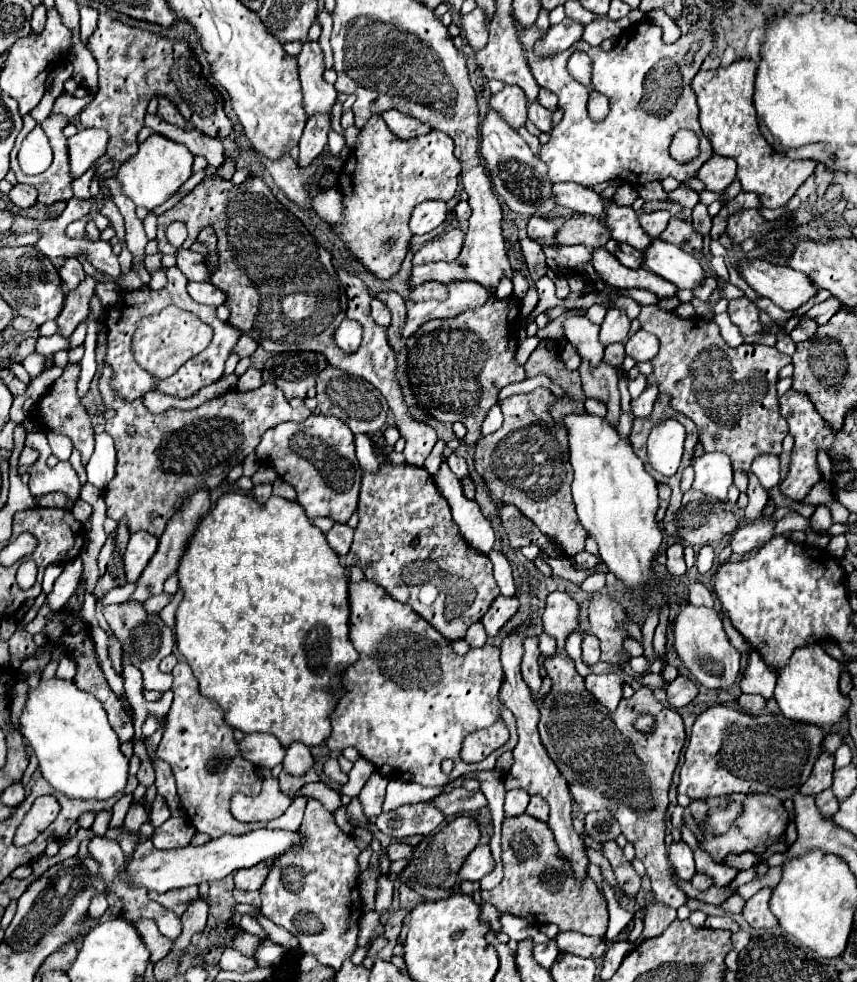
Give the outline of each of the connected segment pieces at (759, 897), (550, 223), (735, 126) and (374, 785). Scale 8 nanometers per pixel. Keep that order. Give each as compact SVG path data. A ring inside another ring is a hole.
M762 888L758 894L754 894L750 900L746 900L744 906L744 918L754 928L772 928L778 924L776 916L768 908L770 902L770 888Z
M532 216L528 220L528 224L526 224L526 230L528 230L530 238L536 238L536 240L540 240L544 244L554 246L554 230L556 230L554 220L542 218L542 216Z
M736 60L726 68L700 70L692 80L692 88L698 96L702 132L712 142L714 152L720 156L734 158L738 162L736 178L740 180L746 192L756 192L760 196L762 206L780 208L788 204L788 200L796 194L796 190L814 172L816 162L790 160L778 154L776 150L772 150L772 146L762 138L758 130L756 110L752 104L754 74L756 74L756 64L752 60Z
M374 772L368 778L368 782L364 784L362 792L358 794L358 800L360 800L362 810L364 810L366 816L378 816L382 812L382 802L384 802L387 785L388 778L384 778L378 772Z

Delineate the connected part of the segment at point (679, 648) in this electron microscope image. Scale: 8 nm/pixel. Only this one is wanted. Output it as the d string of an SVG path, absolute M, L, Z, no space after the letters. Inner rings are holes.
M684 602L674 616L672 624L674 632L674 650L678 658L684 662L684 666L692 672L692 676L706 688L728 688L738 680L740 674L740 652L730 644L722 618L714 608L704 606L692 606Z

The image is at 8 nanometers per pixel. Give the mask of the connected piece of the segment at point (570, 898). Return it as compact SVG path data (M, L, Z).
M528 814L504 818L502 822L502 866L504 878L494 890L481 890L484 902L490 902L500 914L512 914L524 920L542 924L556 924L562 932L576 930L586 936L604 938L608 928L606 900L600 896L596 884L586 876L584 884L574 882L570 864L562 858L554 842L554 834L546 822Z

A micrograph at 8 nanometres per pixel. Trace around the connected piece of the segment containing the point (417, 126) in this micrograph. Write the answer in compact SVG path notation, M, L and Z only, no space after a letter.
M386 110L386 112L382 114L382 118L386 120L388 128L390 128L396 136L400 136L400 138L412 138L412 136L420 136L420 134L432 132L430 126L426 126L426 124L422 124L420 120L414 120L414 118L406 116L406 114L398 112L398 110Z

